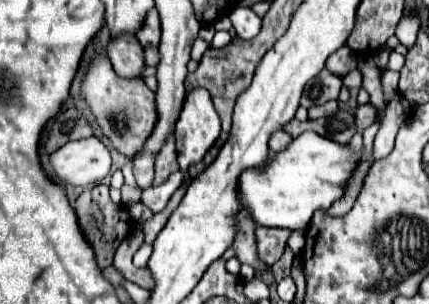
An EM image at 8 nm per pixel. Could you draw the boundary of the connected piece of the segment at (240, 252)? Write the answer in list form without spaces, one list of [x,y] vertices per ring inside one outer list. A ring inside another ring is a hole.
[[[243,209],[238,213],[238,222],[239,231],[236,234],[234,244],[232,244],[234,250],[236,250],[236,258],[242,264],[248,264],[248,266],[252,266],[258,272],[266,270],[264,262],[260,262],[260,258],[256,254],[256,236],[254,236],[256,222],[252,222],[252,216],[248,214],[247,209]]]

